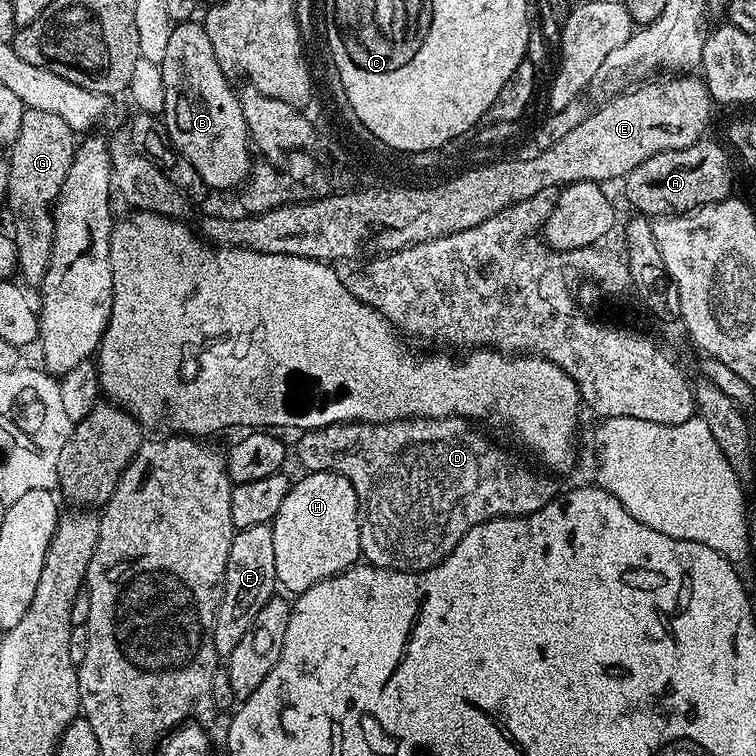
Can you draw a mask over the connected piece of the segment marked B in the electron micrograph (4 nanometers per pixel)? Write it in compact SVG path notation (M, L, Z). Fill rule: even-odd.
M177 23L166 46L166 58L162 58L159 66L162 86L166 86L162 119L173 146L200 175L199 183L203 187L212 190L217 184L220 188L239 189L254 167L248 127L246 118L242 118L237 89L228 85L231 84L229 77L225 76L222 66L218 66L214 46L210 46L203 23Z

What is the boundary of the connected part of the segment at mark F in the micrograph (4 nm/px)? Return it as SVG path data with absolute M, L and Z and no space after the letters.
M271 524L246 526L233 535L230 542L230 558L226 562L224 594L218 601L214 634L214 650L217 657L226 658L242 642L242 634L258 618L258 610L277 595L274 570L274 534Z

